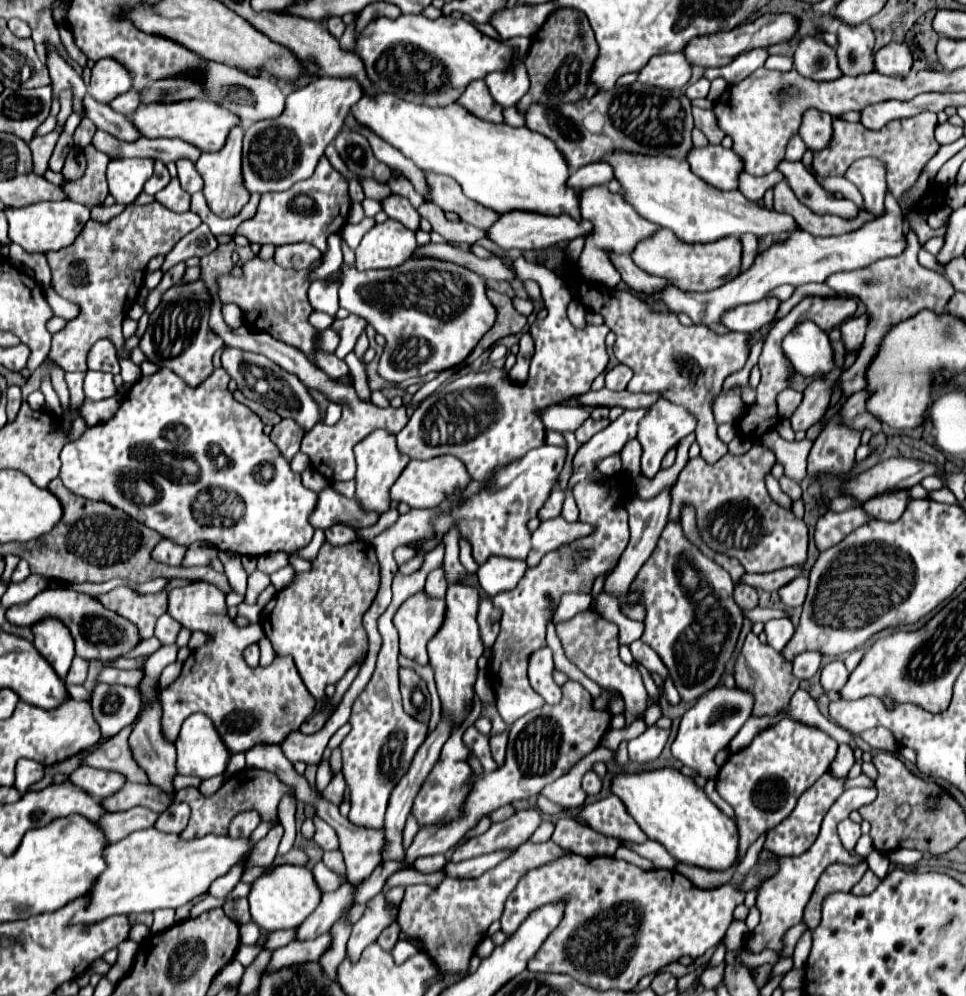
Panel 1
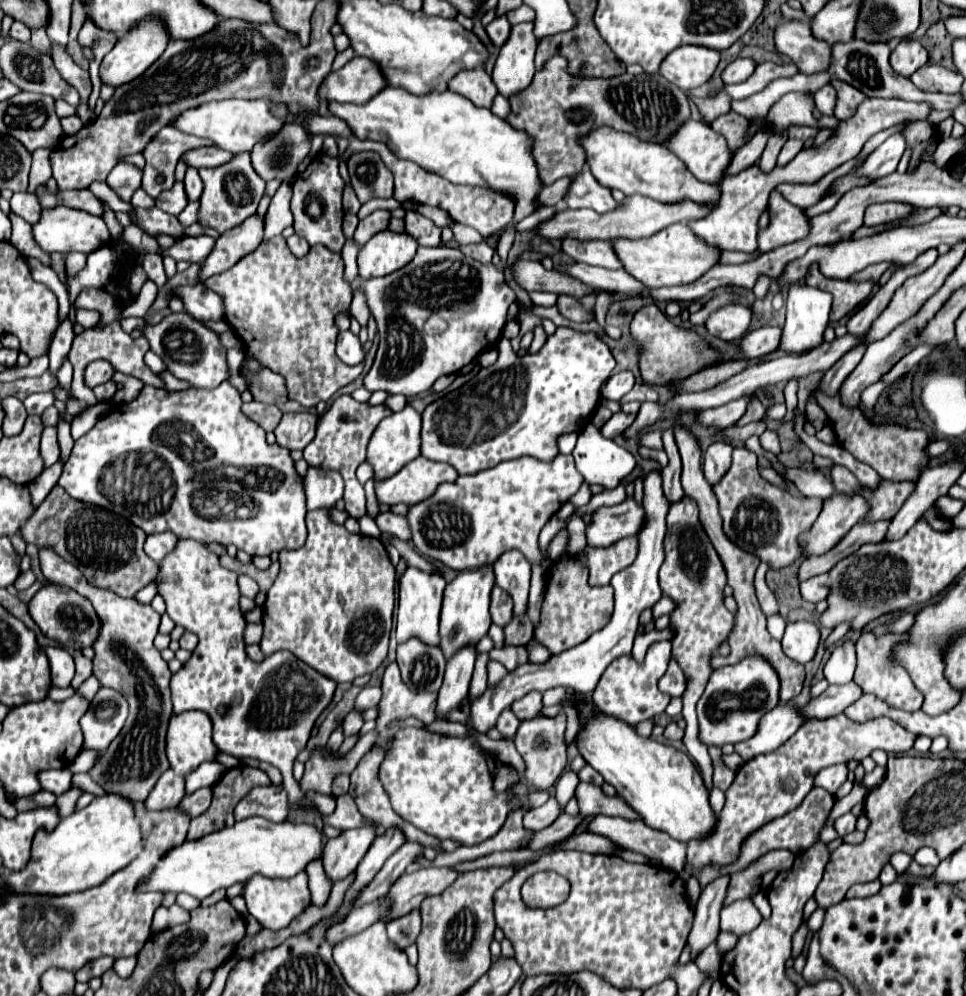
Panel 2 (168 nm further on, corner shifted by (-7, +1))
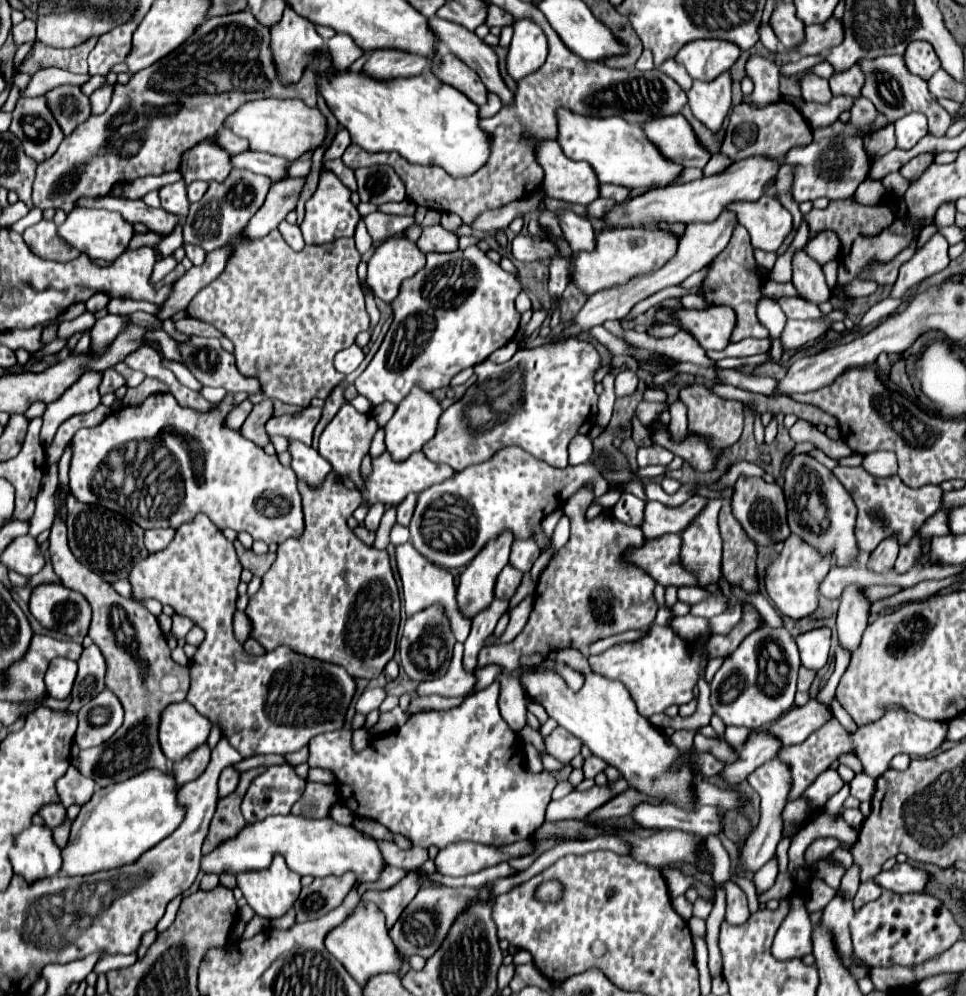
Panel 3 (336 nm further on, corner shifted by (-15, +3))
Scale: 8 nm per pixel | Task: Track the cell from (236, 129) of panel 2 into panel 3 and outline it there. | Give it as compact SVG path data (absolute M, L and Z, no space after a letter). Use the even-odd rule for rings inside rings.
M261 99L245 103L225 119L225 125L239 137L247 139L253 151L265 151L285 159L299 159L301 155L319 149L329 137L325 115L317 107L307 107L301 99Z

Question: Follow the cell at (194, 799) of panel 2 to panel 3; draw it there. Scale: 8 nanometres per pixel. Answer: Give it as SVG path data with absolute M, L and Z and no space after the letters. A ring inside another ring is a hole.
M227 767L219 779L219 795L227 797L231 791L235 791L235 787L239 785L239 771L235 767Z

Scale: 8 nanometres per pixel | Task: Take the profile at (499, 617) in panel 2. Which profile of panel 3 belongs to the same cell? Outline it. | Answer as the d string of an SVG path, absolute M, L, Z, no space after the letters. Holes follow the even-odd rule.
M505 565L503 571L499 573L497 581L495 581L495 597L499 599L511 599L515 589L521 583L521 571L517 571L513 565Z

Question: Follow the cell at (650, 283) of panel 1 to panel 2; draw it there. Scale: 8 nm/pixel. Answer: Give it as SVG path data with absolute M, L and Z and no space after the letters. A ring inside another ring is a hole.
M563 239L561 249L579 263L599 265L599 267L605 267L605 269L623 269L623 263L619 261L611 241Z

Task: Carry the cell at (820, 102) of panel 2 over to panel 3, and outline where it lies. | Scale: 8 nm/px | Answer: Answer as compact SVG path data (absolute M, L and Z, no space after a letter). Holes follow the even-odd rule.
M855 63L847 71L833 73L829 83L831 83L831 93L833 95L851 95L851 97L855 97L855 95L861 93L861 87L865 83L865 75L863 75L859 63Z

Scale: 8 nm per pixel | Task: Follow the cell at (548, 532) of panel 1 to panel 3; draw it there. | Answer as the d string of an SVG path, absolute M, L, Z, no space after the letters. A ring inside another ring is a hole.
M691 497L681 507L665 507L657 501L649 501L645 507L645 521L643 521L643 533L645 539L657 539L667 533L681 533L687 529L687 525L705 509L707 497Z

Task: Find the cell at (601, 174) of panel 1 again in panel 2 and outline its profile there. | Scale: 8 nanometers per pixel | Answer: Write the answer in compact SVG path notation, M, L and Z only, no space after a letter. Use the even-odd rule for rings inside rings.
M563 177L551 185L547 185L541 195L539 195L539 201L543 201L543 205L557 205L565 199L567 191L571 187L571 177Z

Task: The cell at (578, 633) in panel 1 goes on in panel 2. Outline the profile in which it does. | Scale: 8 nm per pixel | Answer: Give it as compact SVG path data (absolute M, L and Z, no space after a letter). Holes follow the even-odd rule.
M567 557L567 561L557 561L551 567L547 593L541 611L541 625L535 631L537 639L551 649L553 655L567 651L579 643L583 643L591 633L603 629L613 613L613 589L611 587L591 587L587 583L587 571L579 565L575 557Z

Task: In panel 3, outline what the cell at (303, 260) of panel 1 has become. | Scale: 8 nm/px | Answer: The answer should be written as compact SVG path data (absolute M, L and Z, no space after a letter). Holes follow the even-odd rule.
M283 221L283 223L279 225L279 231L281 231L285 243L287 243L293 251L301 251L301 249L305 247L303 237L301 237L301 231L299 231L297 225L289 225L287 221Z

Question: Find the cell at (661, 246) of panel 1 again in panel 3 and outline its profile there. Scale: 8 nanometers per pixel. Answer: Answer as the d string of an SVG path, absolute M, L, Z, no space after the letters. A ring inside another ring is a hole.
M613 227L601 229L595 233L595 249L593 251L577 251L573 253L573 269L571 283L577 285L585 295L593 295L603 287L611 287L617 283L625 283L627 279L663 267L677 251L677 237L671 233L661 233L649 227Z

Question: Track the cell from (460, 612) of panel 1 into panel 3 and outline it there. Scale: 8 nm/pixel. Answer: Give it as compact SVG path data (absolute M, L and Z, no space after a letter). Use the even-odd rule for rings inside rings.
M503 531L499 537L487 541L479 555L475 555L475 559L461 573L457 601L463 615L475 617L495 597L495 579L499 571L509 563L509 549L513 539L515 537L511 531Z

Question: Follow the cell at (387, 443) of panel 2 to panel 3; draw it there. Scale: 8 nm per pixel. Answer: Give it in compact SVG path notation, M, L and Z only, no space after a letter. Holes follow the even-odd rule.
M415 385L411 389L411 393L397 405L395 415L385 425L385 445L387 445L387 451L391 453L391 457L395 461L403 461L411 453L421 451L421 447L435 435L441 413L443 413L443 409L441 409L439 401L429 391L423 391L419 385Z

